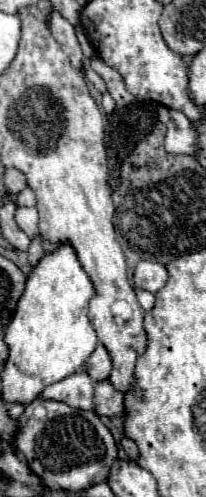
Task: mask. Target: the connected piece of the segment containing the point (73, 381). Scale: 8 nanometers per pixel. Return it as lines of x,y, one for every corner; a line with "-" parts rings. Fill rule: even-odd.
86,371
74,373
58,383
48,385
42,395
42,399
52,399
52,401
62,401
70,407
76,409
86,409
86,411
96,411
94,403
94,381

